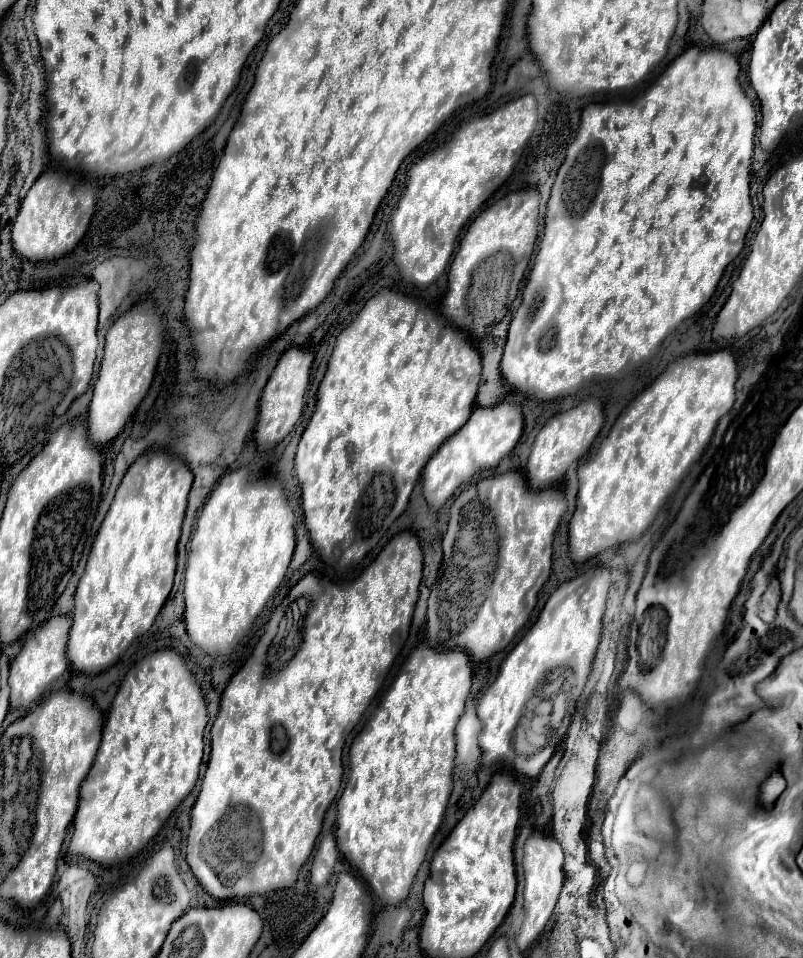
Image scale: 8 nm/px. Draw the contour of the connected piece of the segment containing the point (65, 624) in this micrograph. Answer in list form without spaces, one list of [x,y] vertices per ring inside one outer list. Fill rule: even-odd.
[[[57,615],[51,617],[45,625],[41,625],[33,635],[25,639],[25,645],[21,647],[21,653],[13,659],[11,671],[9,671],[9,687],[11,687],[11,707],[29,707],[35,703],[49,683],[53,683],[57,677],[63,675],[67,665],[67,637],[69,637],[71,617],[69,615]]]

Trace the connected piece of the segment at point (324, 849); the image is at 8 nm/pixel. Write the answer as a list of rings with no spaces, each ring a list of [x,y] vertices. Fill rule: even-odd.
[[[329,831],[319,841],[317,853],[315,853],[313,863],[311,863],[311,883],[313,885],[317,885],[317,887],[327,885],[337,857],[339,857],[339,853],[337,853],[337,847],[335,847],[335,837],[333,837],[333,831]]]

